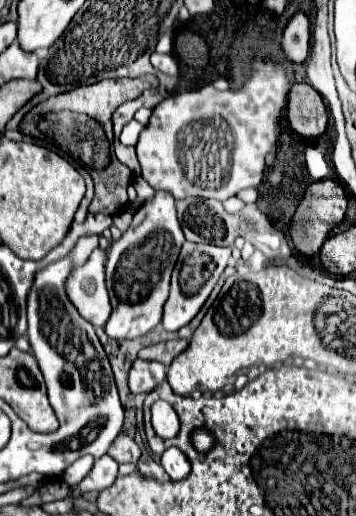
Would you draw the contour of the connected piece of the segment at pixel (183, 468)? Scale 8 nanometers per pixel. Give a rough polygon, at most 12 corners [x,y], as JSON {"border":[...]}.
{"border":[[168,448],[160,464],[172,480],[188,478],[192,470],[186,454]]}

